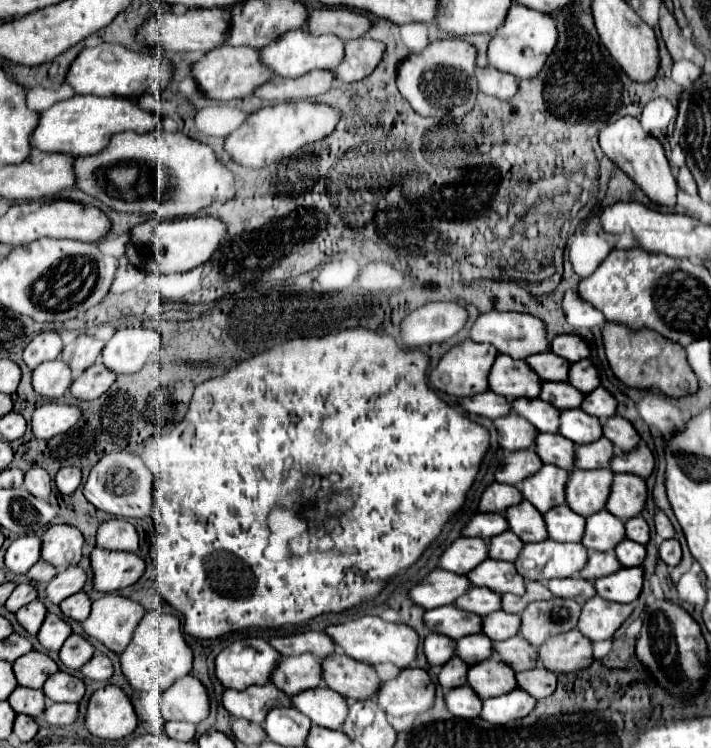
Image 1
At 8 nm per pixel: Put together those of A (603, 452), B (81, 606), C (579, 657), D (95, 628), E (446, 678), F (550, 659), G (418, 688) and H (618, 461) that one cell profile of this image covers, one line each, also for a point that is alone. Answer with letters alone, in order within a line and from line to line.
A
B
C F
D
E
G
H

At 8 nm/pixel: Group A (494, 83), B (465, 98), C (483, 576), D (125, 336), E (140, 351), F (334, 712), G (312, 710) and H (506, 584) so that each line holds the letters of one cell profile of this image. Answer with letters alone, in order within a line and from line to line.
A
B
C H
D E
F G

